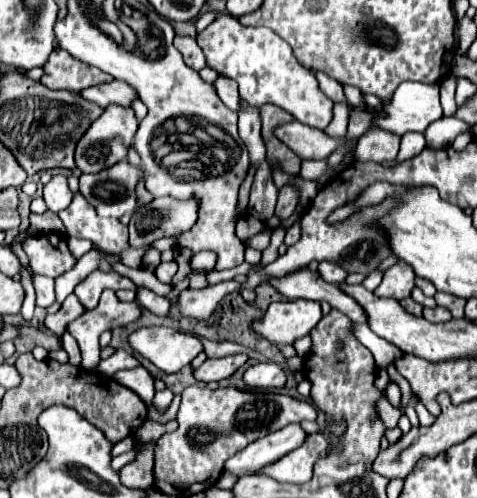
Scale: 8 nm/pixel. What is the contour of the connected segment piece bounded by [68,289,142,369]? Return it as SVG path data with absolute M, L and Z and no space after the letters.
M104 289L100 303L92 311L84 311L76 321L68 325L68 333L78 341L82 351L82 367L92 369L100 363L100 335L106 329L114 329L132 323L140 317L142 309L132 301L124 303L116 299L112 289Z

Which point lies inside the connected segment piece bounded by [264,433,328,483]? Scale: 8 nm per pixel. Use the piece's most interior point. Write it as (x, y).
(296, 467)

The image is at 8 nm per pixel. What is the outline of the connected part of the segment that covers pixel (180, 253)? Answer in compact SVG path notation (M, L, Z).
M178 247L178 249L174 249L174 259L176 259L176 263L178 263L178 273L176 273L172 285L176 285L178 281L182 281L182 279L192 271L192 267L190 267L190 259L192 259L192 255L194 255L194 253L192 253L190 249L186 249L186 247Z

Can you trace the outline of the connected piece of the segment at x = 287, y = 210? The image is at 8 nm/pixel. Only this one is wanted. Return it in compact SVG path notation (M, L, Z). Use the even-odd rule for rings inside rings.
M290 185L282 187L282 189L280 189L280 195L278 195L278 203L276 203L274 215L280 217L280 219L288 219L288 217L294 213L296 203L298 203L298 193L296 193L296 189L292 189Z

